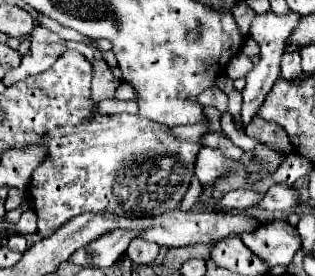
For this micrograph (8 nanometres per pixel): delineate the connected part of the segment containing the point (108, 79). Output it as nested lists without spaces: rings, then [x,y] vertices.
[[[106,65],[106,69],[94,73],[94,91],[92,91],[92,99],[96,103],[104,101],[104,99],[112,99],[116,89],[122,85],[122,81],[118,77],[114,77],[114,73],[110,71],[110,67]]]

